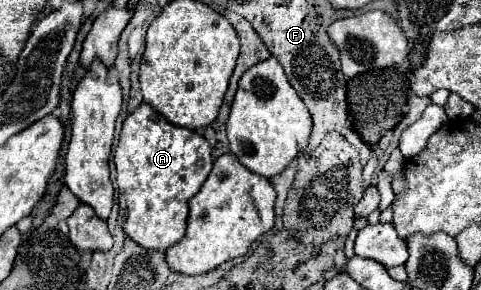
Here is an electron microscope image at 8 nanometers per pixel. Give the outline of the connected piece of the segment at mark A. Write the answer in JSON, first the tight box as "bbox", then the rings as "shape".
{"bbox":[115,104,213,252],"shape":[[[141,104],[133,114],[127,116],[123,122],[123,130],[115,148],[115,170],[117,170],[117,190],[119,190],[119,224],[123,232],[141,244],[143,248],[165,252],[175,246],[187,228],[189,216],[189,200],[199,192],[203,182],[207,180],[213,164],[209,142],[193,130],[185,130],[179,126],[169,124],[159,116],[149,104]]]}

